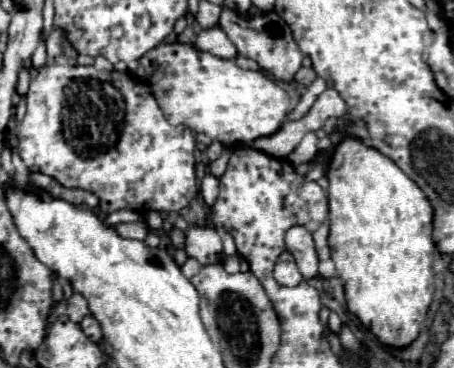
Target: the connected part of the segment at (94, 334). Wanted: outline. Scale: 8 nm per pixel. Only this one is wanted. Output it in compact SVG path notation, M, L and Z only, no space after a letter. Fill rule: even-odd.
M88 315L86 319L82 319L82 323L80 323L80 327L82 327L82 331L92 339L92 341L102 341L102 331L100 331L100 325L98 325L98 321L92 317L92 315Z

